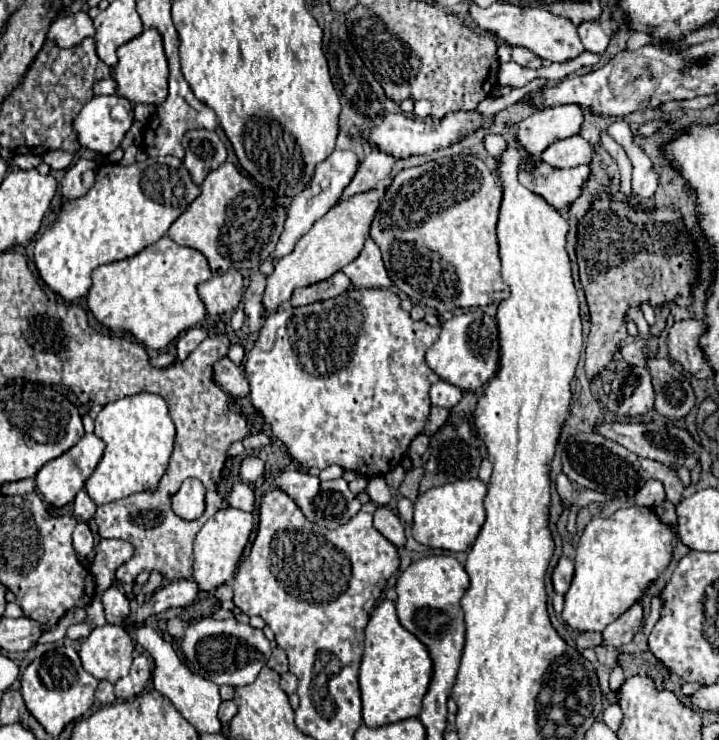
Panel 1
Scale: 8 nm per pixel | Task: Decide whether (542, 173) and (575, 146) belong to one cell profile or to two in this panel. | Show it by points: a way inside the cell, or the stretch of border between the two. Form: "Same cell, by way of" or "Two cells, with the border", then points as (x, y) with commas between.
Two cells, with the border (541, 161), (550, 164), (553, 168), (574, 168), (575, 166), (580, 166), (581, 164), (590, 164)

